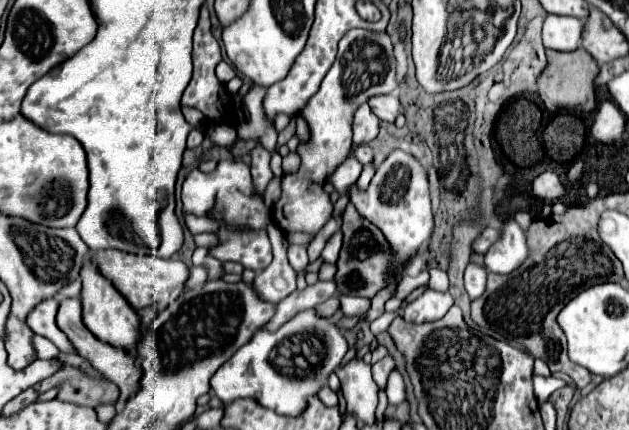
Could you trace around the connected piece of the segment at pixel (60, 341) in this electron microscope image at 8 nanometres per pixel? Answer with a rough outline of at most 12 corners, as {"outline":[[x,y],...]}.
{"outline":[[56,297],[30,311],[28,327],[50,339],[60,351],[74,353],[54,321]]}

